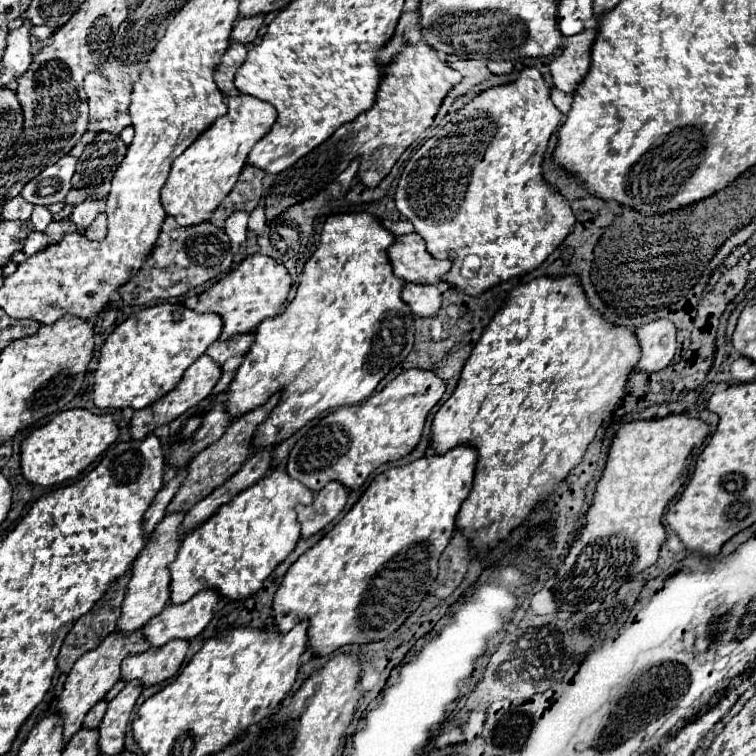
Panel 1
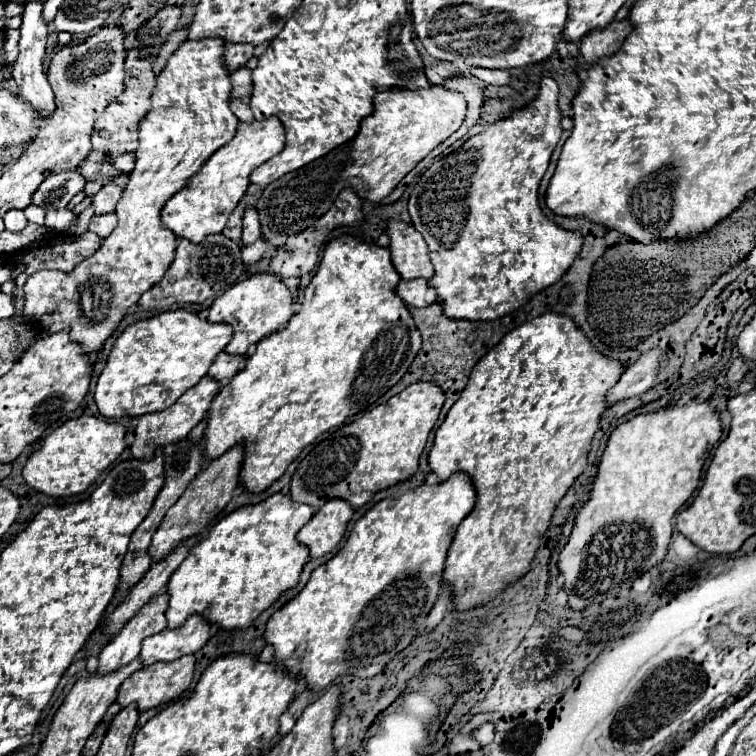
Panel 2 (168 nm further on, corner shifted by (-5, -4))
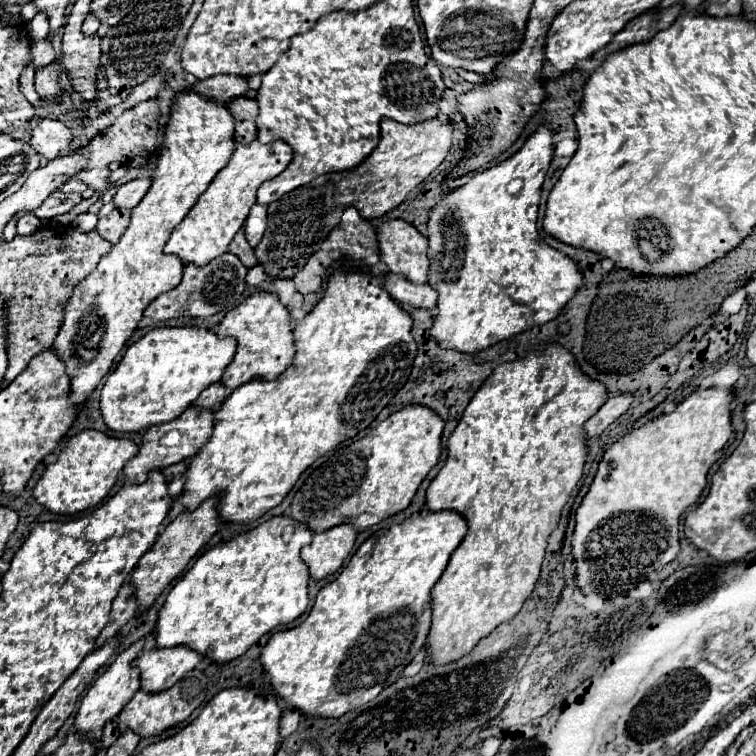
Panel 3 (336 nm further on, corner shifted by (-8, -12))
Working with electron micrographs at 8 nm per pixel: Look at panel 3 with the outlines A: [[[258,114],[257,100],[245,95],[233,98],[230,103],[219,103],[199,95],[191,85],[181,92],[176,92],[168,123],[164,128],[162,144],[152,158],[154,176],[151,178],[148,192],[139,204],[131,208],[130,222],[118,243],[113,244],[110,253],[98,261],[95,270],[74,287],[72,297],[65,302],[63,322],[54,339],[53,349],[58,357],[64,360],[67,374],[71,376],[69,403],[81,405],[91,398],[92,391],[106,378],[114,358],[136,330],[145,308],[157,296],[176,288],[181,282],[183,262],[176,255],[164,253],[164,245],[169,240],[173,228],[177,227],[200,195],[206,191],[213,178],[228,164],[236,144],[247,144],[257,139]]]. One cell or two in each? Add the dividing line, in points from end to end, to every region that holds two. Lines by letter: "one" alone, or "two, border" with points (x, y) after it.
A: two, border (227, 103), (227, 108), (233, 118), (233, 137), (236, 143)

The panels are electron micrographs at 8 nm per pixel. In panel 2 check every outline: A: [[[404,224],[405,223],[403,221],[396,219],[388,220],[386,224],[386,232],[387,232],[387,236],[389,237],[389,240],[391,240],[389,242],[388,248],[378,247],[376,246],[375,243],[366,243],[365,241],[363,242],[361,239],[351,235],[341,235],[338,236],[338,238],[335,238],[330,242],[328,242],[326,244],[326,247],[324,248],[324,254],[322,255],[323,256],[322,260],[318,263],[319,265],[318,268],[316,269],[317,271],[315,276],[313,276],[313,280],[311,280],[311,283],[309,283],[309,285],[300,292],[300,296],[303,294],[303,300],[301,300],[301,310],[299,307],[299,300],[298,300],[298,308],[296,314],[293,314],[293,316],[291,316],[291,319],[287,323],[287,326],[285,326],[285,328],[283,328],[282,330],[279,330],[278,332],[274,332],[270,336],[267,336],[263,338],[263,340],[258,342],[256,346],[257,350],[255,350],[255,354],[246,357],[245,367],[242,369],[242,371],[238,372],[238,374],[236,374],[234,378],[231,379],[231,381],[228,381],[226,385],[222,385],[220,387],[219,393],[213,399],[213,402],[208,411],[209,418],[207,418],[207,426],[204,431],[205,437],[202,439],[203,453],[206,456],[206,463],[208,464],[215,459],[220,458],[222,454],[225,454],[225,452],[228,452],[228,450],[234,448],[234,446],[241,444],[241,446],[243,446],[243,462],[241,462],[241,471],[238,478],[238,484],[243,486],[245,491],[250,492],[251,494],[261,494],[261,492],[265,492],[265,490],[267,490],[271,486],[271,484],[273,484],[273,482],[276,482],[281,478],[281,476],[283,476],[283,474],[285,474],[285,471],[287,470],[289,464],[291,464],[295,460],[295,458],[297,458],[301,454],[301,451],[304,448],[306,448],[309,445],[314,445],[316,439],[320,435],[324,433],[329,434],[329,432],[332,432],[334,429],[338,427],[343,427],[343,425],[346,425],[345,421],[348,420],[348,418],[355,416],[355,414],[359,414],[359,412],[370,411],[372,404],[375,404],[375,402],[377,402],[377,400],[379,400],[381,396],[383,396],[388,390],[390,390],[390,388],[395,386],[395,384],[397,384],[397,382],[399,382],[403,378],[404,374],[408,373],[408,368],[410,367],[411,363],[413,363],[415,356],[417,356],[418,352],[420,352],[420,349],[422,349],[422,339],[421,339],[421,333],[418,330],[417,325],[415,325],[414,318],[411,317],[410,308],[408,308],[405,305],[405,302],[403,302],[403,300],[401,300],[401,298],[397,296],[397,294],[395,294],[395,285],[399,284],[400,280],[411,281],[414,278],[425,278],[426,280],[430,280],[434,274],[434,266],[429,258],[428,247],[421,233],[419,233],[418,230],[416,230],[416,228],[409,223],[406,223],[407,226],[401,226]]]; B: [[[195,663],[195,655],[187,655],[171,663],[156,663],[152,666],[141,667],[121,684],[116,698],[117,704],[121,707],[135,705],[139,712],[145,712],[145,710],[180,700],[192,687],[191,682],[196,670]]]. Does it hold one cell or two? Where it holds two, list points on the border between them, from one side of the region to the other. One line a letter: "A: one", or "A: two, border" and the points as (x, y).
A: two, border (388, 248), (391, 263), (402, 279)
B: one

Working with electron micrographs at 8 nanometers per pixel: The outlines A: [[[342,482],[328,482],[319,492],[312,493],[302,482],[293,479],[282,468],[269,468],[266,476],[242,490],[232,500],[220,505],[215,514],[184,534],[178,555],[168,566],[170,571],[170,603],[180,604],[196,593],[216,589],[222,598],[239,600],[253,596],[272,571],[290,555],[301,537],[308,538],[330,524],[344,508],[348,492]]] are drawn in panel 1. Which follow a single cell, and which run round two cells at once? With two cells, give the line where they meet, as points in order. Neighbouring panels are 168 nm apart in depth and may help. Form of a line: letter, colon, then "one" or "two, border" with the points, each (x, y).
A: two, border (315, 493), (310, 503), (300, 503), (294, 509), (300, 526), (301, 536)

